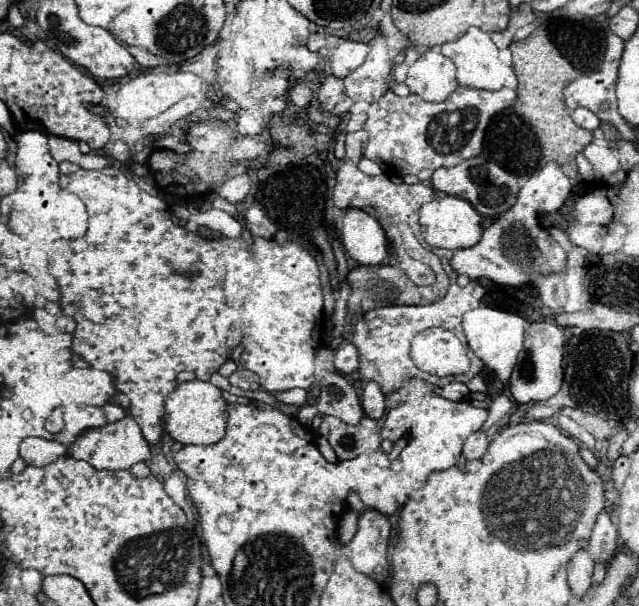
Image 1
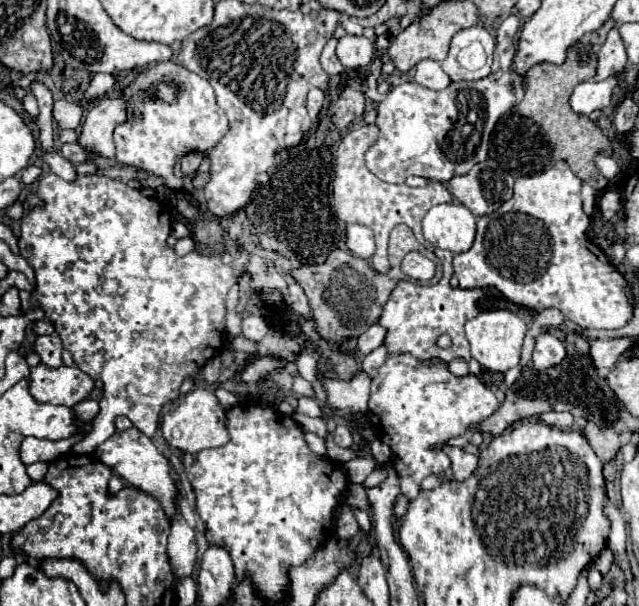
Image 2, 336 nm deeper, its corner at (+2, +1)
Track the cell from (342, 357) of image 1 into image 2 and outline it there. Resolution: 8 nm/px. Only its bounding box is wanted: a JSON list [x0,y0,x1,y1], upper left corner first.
[357,324,385,354]

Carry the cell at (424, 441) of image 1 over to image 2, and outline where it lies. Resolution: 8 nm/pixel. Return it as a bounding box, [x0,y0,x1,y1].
[369,354,497,500]

